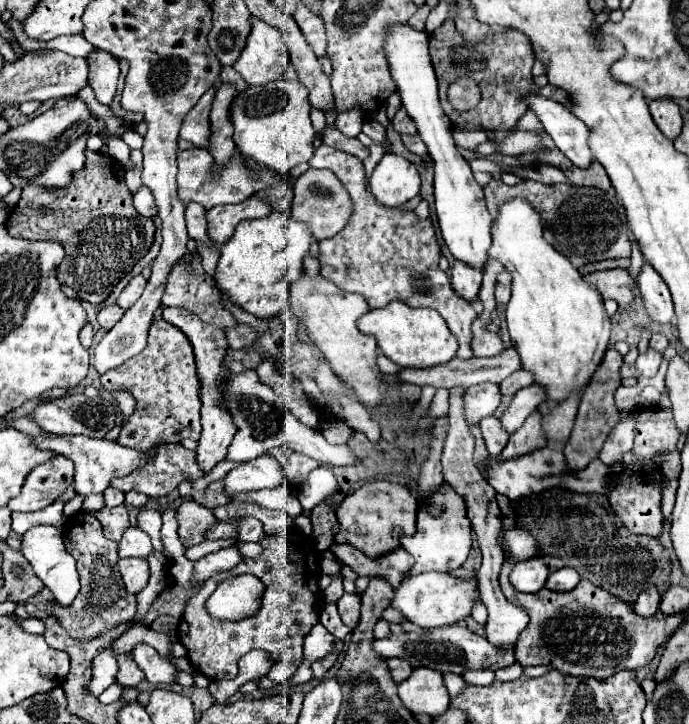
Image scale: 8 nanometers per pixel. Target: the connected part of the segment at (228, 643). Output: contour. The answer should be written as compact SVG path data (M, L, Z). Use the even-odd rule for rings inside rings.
M294 531L266 535L258 543L264 549L262 555L254 559L244 557L244 563L238 563L236 567L232 567L232 571L224 571L204 581L202 587L196 591L196 595L192 595L192 599L184 607L184 615L178 625L180 643L186 647L192 667L212 681L234 679L238 675L240 657L252 649L262 649L270 653L270 659L274 663L278 661L284 661L286 665L300 663L302 641L310 633L310 629L320 621L324 595L318 587L318 579L322 573L318 569L318 559L308 557L312 549L310 551L304 549L306 545L302 537L298 537L298 533ZM242 573L252 573L266 585L266 591L262 595L262 611L258 611L254 617L234 621L234 623L212 619L204 607L208 595L216 589L220 581Z

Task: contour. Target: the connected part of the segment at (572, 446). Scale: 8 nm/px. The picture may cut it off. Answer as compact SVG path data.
M610 345L600 369L596 371L592 383L584 389L580 399L580 409L576 415L576 423L572 429L572 437L564 447L566 462L571 469L584 469L592 459L598 457L600 447L604 445L604 439L610 435L612 427L616 427L616 421L620 421L620 411L614 405L614 393L620 387L620 367L624 365L624 357Z

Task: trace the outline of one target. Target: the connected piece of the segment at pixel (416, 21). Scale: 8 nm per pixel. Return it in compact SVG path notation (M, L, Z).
M426 3L422 7L418 7L418 11L414 13L414 17L408 21L408 25L414 27L414 29L418 29L418 31L424 31L424 23L426 23L428 11L430 11L430 7Z

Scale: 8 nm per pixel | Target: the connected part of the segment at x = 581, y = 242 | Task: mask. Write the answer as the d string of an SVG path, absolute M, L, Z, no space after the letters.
M492 179L484 187L484 193L486 193L488 211L492 213L492 217L496 217L496 209L500 209L500 203L506 203L516 197L528 201L542 217L542 229L544 229L546 241L558 253L568 257L574 267L582 267L602 259L630 257L626 211L618 201L618 197L614 195L614 191L602 191L596 187L578 187L570 183L544 185L530 179L524 179L518 185L508 187L502 181Z

